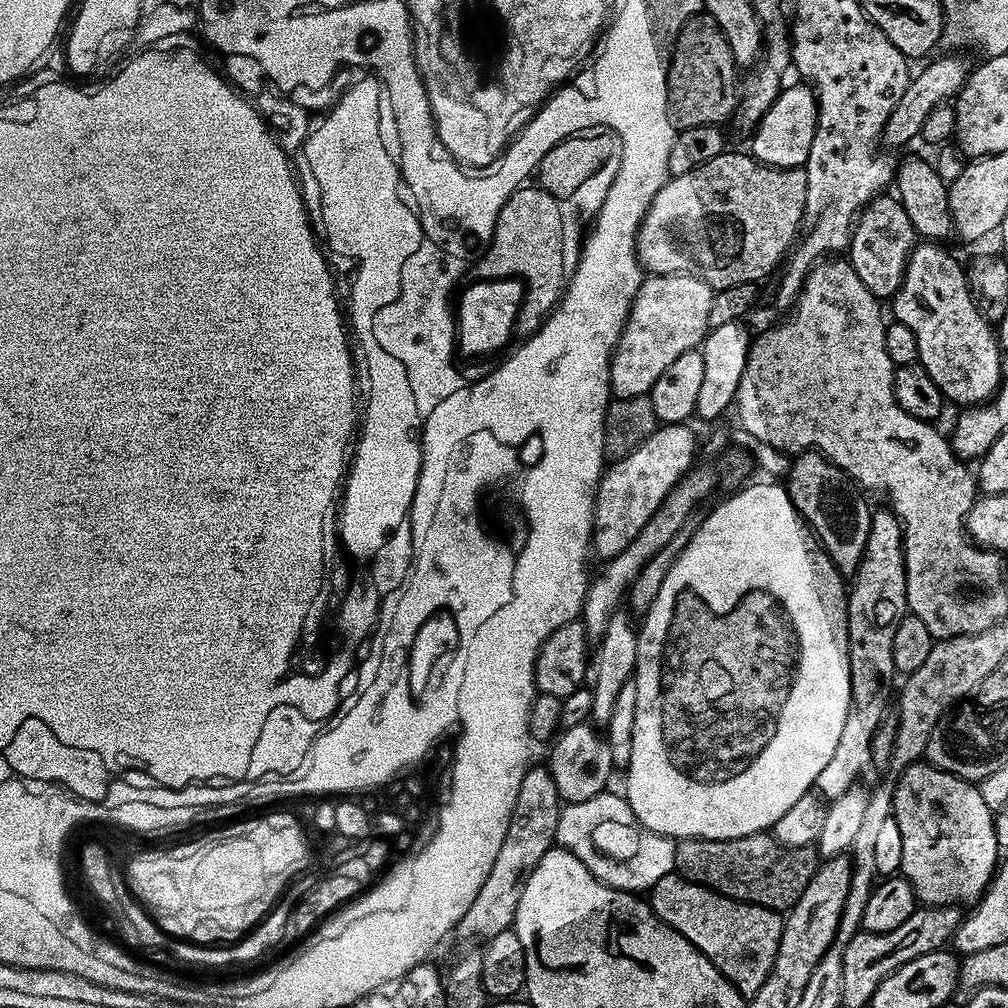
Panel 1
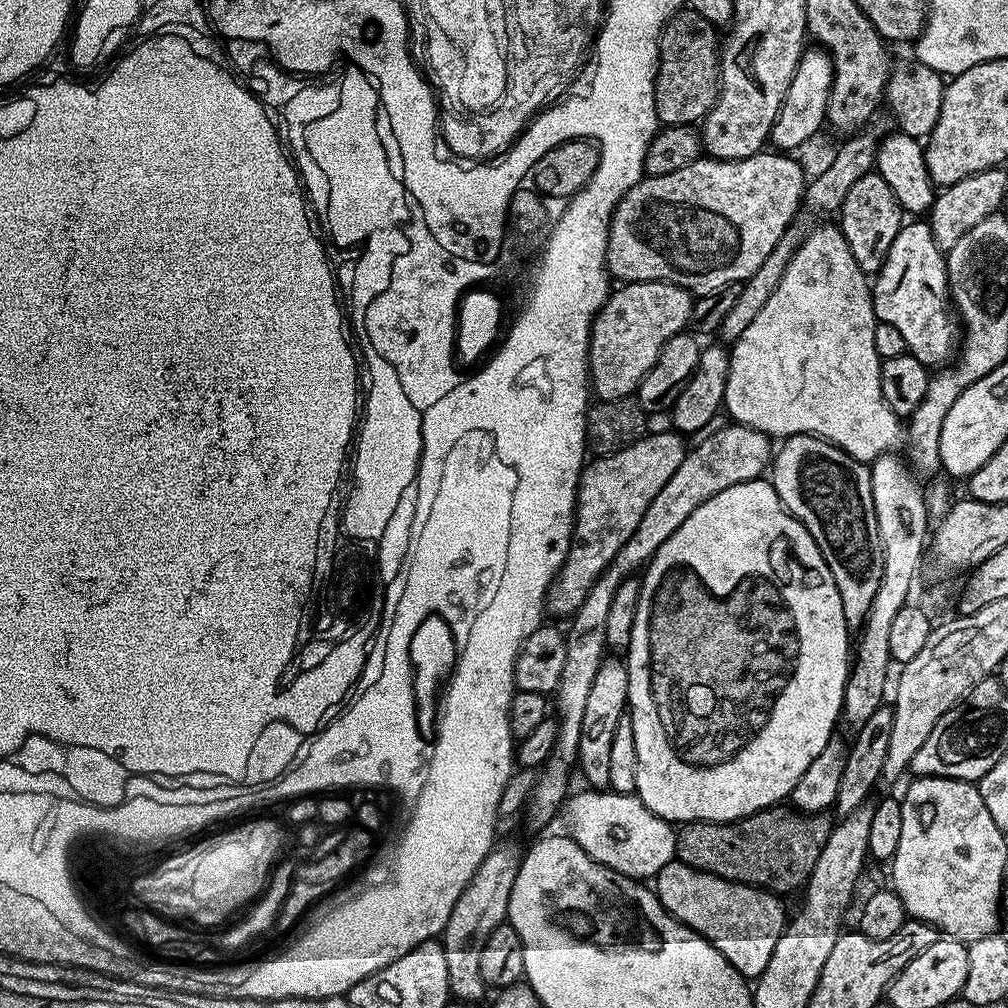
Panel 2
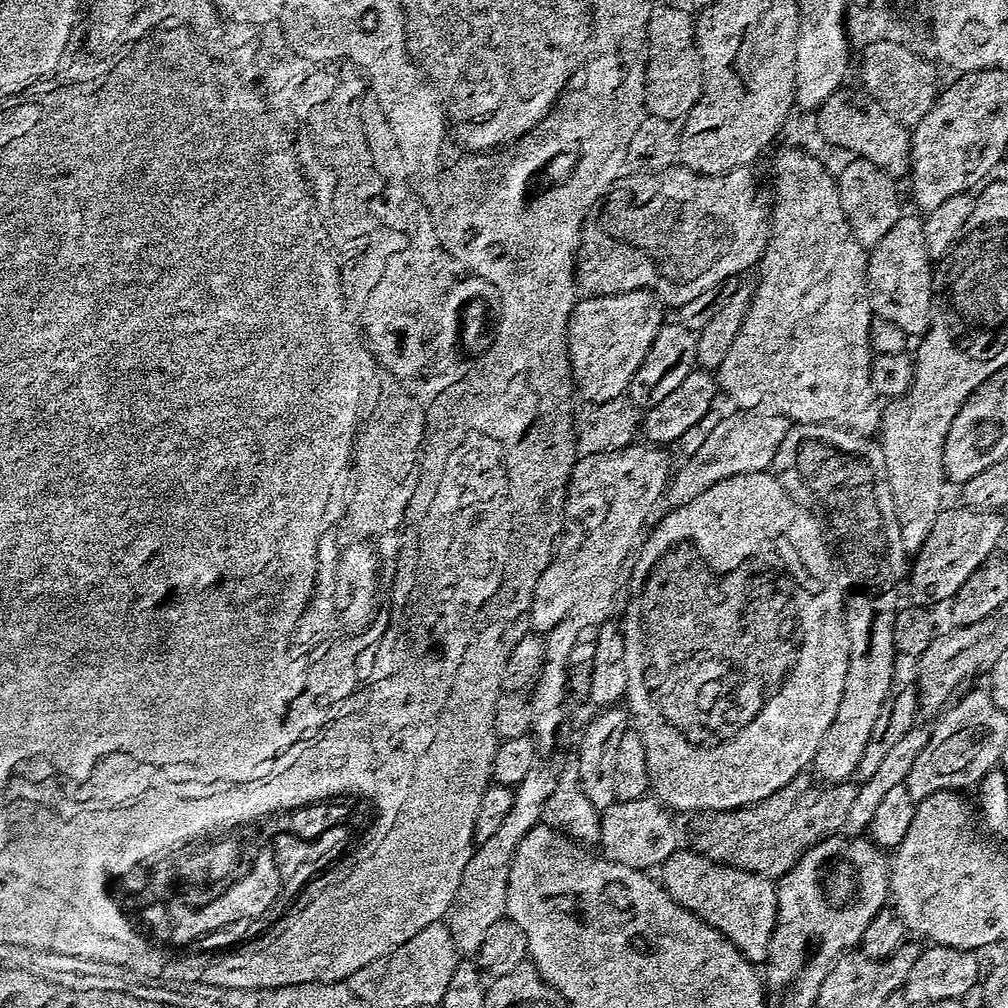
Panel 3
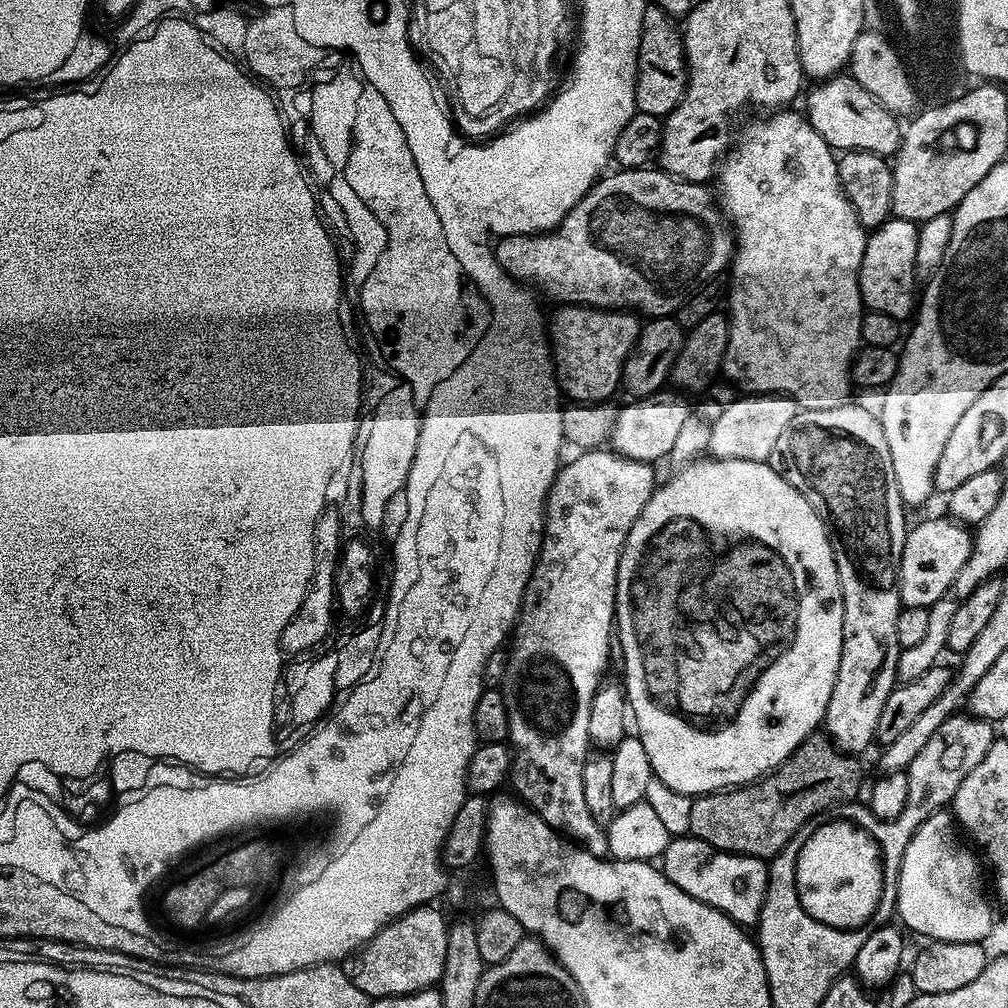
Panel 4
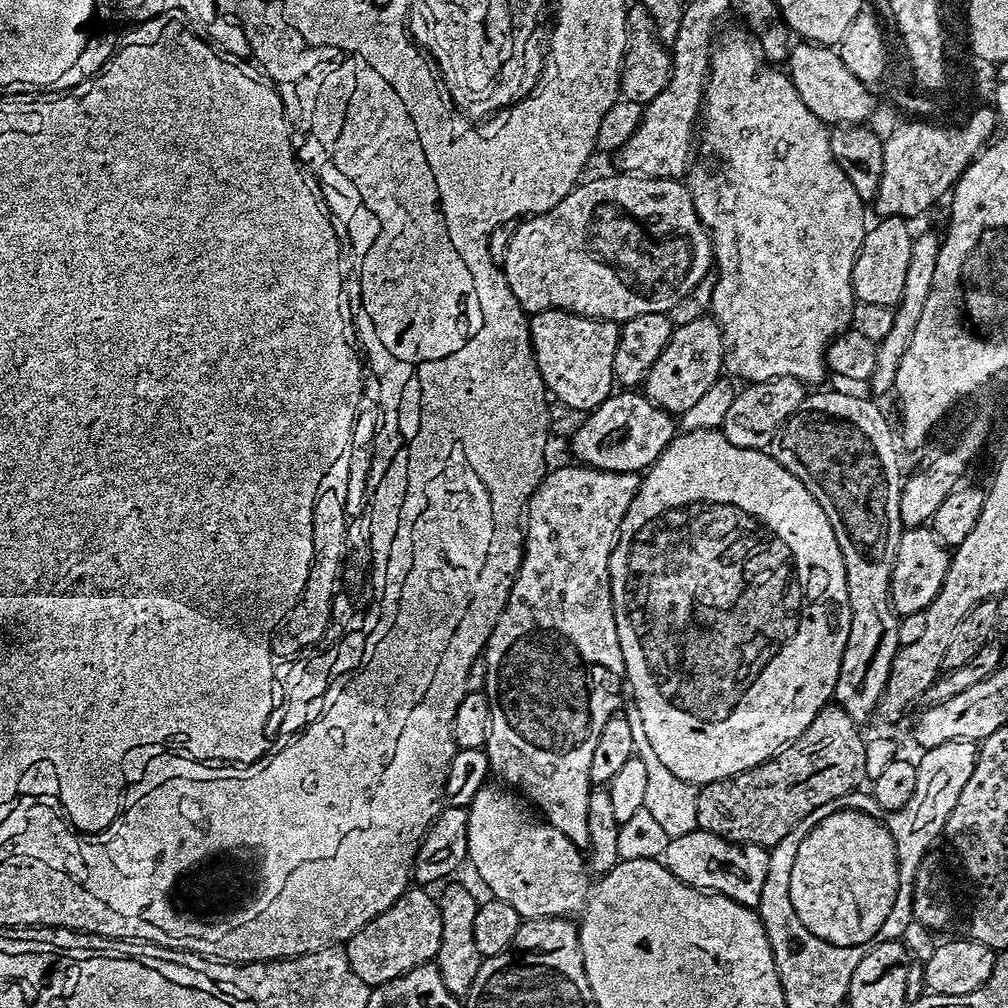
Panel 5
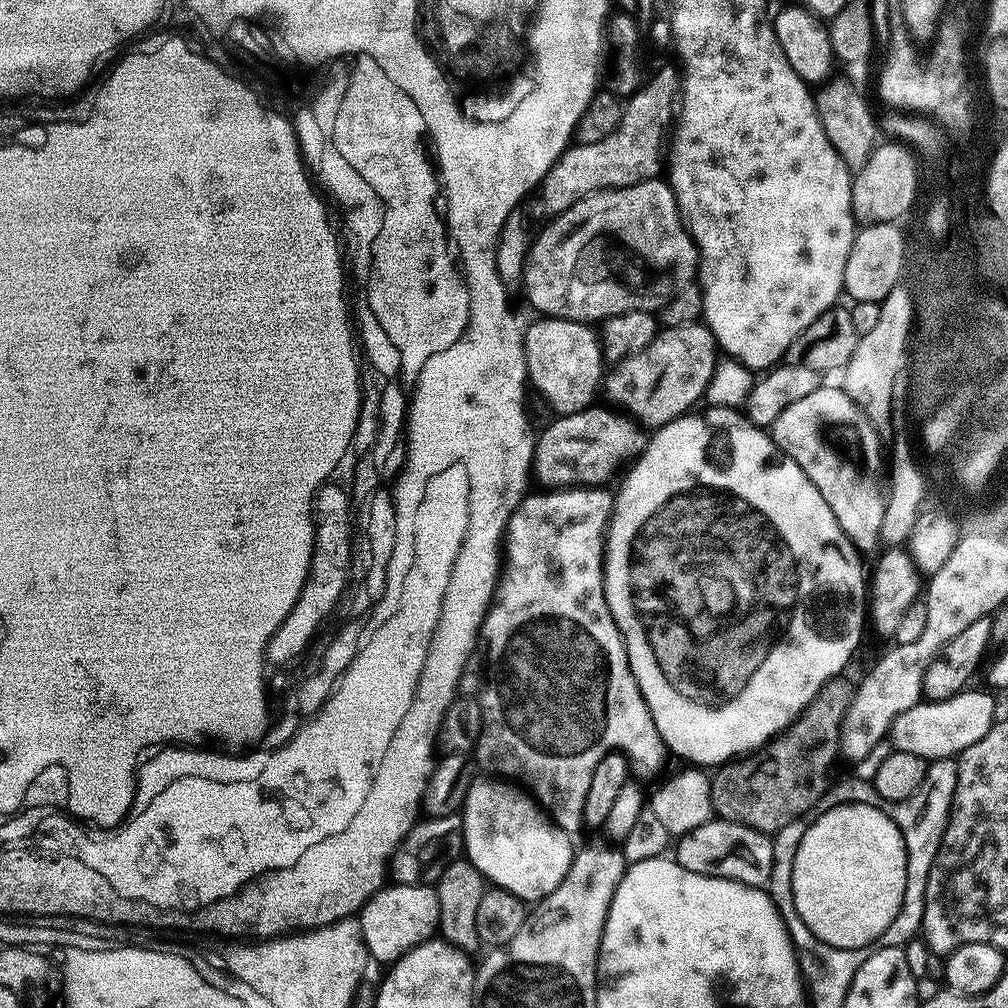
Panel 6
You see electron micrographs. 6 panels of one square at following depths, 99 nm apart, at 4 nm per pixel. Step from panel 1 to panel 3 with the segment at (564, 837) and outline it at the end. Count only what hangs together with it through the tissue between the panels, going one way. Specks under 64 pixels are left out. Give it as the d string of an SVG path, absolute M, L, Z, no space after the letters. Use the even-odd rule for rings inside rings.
M655 798L617 800L609 808L603 809L600 818L599 847L603 855L622 866L655 869L678 850L676 824L671 815L673 813Z

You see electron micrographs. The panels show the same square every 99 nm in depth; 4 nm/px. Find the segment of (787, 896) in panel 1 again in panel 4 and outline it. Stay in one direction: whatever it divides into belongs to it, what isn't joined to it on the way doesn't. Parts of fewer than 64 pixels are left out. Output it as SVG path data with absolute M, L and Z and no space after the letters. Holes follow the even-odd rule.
M813 734L780 767L750 784L695 797L690 806L688 832L721 852L771 858L785 848L792 835L831 804L844 804L860 792L864 768L857 757L842 754L824 734Z

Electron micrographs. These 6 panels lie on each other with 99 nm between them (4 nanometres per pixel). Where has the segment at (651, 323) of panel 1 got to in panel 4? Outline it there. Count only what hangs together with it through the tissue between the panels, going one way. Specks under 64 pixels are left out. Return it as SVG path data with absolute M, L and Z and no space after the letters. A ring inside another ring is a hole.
M566 304L547 321L546 335L561 393L569 401L595 404L612 398L621 387L623 364L639 338L641 321L631 311Z

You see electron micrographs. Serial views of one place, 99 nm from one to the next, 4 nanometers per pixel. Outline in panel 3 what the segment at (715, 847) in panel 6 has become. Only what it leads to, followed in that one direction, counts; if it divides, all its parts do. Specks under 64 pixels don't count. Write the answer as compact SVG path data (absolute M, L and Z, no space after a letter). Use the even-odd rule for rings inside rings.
M677 850L659 865L658 879L674 902L717 928L749 962L760 966L767 961L778 910L777 881L773 877L719 864L691 850Z

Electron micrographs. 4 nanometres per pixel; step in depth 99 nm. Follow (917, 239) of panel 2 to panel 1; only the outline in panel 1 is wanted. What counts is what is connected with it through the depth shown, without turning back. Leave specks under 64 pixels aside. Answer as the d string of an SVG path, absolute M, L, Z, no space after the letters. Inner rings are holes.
M920 242L908 256L908 265L902 278L902 286L891 297L895 323L910 326L914 338L918 338L918 363L934 378L934 386L944 395L945 401L952 400L959 406L983 404L995 396L1000 389L1000 355L1002 349L993 325L981 311L980 305L969 285L965 269L950 253L936 242Z

